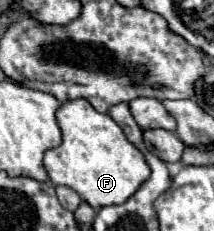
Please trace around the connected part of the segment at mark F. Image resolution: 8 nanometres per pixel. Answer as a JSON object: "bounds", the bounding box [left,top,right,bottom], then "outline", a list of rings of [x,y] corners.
{"bounds":[44,99,148,209],"outline":[[[86,99],[66,101],[56,111],[62,145],[46,151],[44,169],[54,185],[74,189],[94,209],[124,203],[148,177],[144,155],[126,139],[120,125],[106,113],[98,113]]]}

